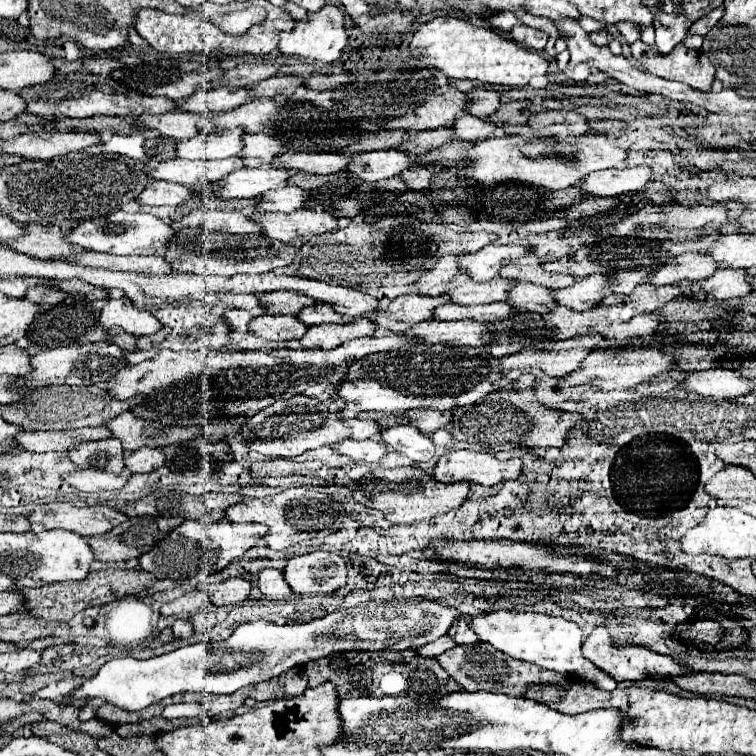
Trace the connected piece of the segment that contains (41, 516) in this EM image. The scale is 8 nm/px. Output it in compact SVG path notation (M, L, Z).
M50 503L32 511L28 519L32 523L34 533L48 529L68 529L84 537L92 537L112 531L128 517L122 511L106 505L76 507L70 503Z

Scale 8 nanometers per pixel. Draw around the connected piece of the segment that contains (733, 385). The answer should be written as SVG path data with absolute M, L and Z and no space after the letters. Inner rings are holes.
M708 369L692 373L682 389L718 399L736 399L752 391L752 381L742 377L736 369Z

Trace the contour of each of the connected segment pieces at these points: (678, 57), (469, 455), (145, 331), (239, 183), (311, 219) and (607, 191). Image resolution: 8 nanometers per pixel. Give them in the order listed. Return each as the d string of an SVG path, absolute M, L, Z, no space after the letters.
M634 41L630 45L634 59L638 59L644 71L652 75L682 81L700 91L708 91L714 81L714 65L706 57L706 53L698 49L690 49L684 43L678 43L672 53L654 53L643 41Z
M448 451L440 457L432 477L440 483L474 481L480 485L496 485L506 479L516 479L522 471L520 459L498 461L490 453Z
M128 297L110 299L102 309L100 323L108 329L122 327L126 333L132 333L136 337L152 335L162 329L162 323L150 311L136 309Z
M258 167L258 169L238 169L224 177L224 185L214 193L218 199L252 199L262 197L270 189L286 187L290 179L288 169Z
M298 209L292 215L284 213L262 213L262 211L252 211L248 215L250 221L260 225L262 233L270 239L278 241L294 241L296 237L308 235L308 233L328 233L338 227L338 219L332 217L330 213L316 213L312 209Z
M648 165L596 171L586 179L582 179L582 189L586 195L598 195L598 197L634 193L644 189L644 185L650 181L650 175L652 175L652 167Z

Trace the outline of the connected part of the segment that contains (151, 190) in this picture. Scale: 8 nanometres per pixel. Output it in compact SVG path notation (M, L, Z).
M150 181L148 187L138 195L138 201L144 205L182 205L194 195L194 189L188 185L172 181Z

